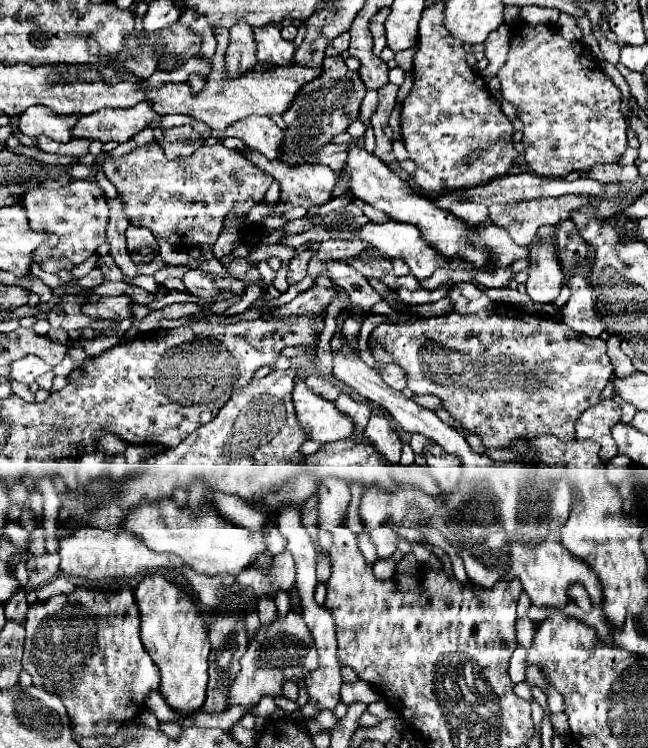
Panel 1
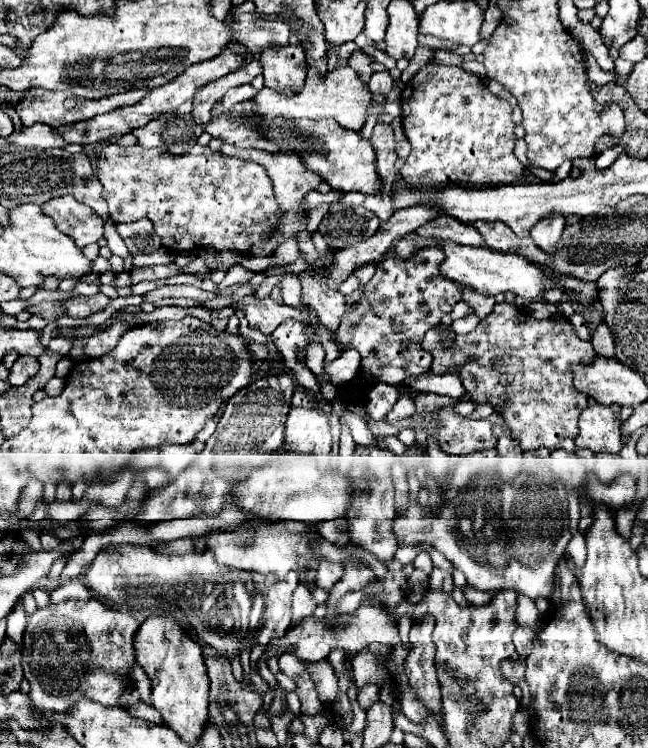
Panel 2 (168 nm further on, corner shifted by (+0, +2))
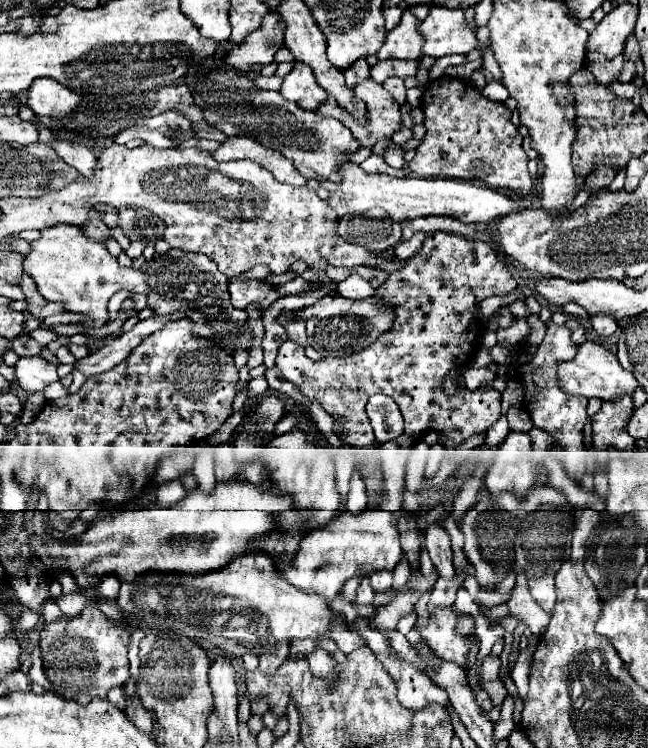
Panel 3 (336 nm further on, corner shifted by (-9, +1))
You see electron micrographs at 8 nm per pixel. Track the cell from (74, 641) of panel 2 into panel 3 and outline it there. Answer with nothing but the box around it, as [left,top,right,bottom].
[40,607,130,699]

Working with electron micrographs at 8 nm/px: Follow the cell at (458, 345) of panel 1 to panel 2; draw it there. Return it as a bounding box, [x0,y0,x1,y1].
[421,302,597,450]

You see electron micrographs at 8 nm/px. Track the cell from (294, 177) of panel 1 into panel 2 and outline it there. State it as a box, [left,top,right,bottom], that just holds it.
[221,144,323,212]

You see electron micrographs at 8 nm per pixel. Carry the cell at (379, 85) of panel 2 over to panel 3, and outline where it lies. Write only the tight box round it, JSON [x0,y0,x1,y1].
[384,77,406,103]

